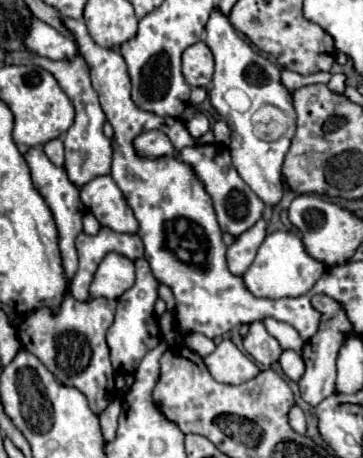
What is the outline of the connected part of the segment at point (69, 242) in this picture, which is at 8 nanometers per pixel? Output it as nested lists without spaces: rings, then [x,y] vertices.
[[[30,148],[24,154],[24,160],[28,162],[30,170],[32,170],[32,182],[36,186],[36,190],[42,194],[42,198],[46,200],[46,204],[50,206],[54,220],[56,220],[56,228],[58,228],[58,244],[60,244],[60,254],[62,254],[62,264],[66,270],[66,276],[72,278],[76,268],[78,268],[78,254],[76,254],[76,236],[82,232],[82,216],[86,212],[84,204],[80,202],[80,188],[70,182],[68,174],[64,168],[56,166],[50,162],[50,158],[44,154],[42,148]]]

